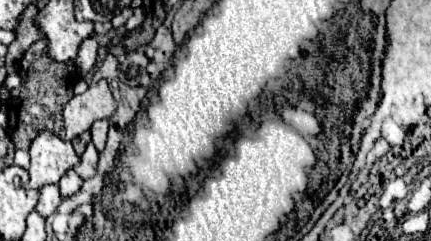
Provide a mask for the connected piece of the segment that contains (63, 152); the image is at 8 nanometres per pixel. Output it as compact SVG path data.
M41 132L29 148L31 166L29 166L29 188L43 188L47 184L57 184L61 176L79 164L71 142L61 140L53 132Z

